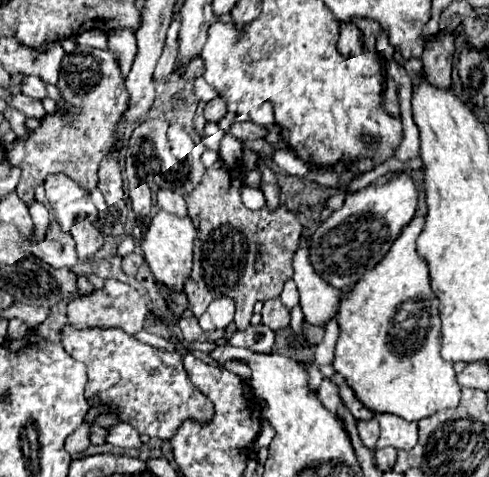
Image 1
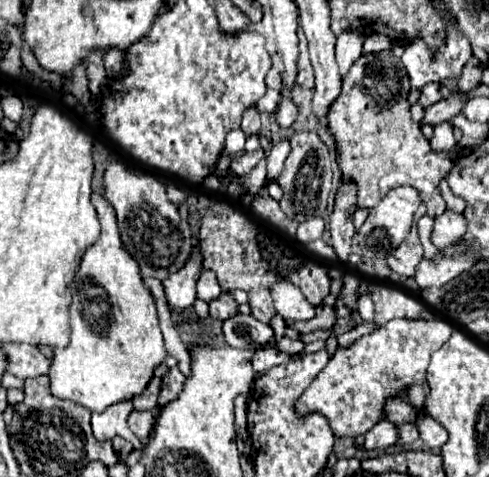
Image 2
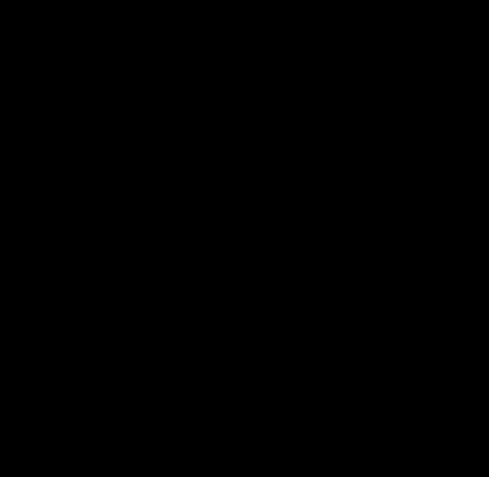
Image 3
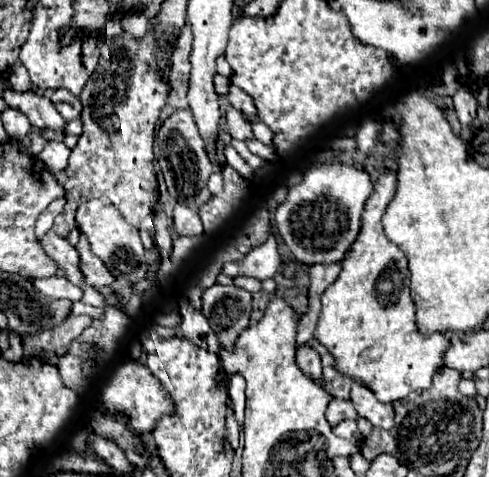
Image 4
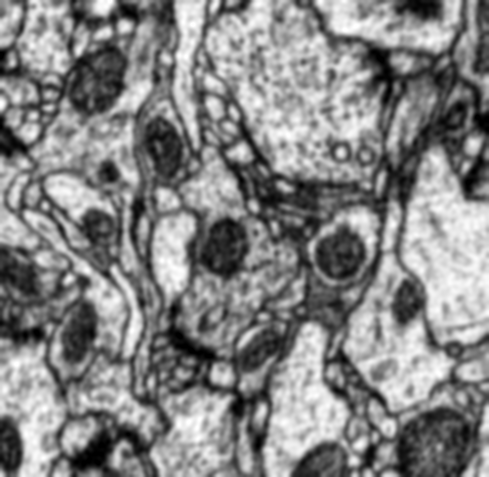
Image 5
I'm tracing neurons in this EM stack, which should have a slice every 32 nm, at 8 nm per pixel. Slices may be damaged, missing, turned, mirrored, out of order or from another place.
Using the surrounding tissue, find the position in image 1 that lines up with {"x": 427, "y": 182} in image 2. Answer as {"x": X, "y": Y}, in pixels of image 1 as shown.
{"x": 33, "y": 169}

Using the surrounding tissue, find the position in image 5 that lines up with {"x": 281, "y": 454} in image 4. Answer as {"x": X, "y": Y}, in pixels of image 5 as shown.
{"x": 306, "y": 473}

